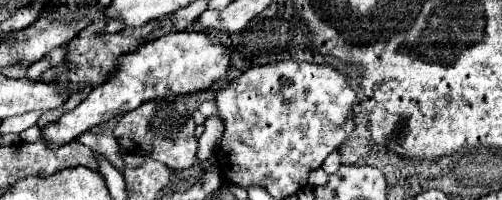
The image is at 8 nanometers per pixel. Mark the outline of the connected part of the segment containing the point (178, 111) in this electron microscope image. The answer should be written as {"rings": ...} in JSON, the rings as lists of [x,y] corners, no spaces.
{"rings":[[[165,99],[147,101],[141,107],[125,113],[117,121],[117,127],[113,129],[113,137],[125,151],[129,151],[129,153],[141,151],[147,157],[163,163],[165,167],[169,167],[173,171],[185,171],[197,161],[197,157],[195,157],[195,153],[197,153],[195,123],[193,123],[191,115],[187,113],[185,105],[181,105],[181,103],[171,103]]]}

